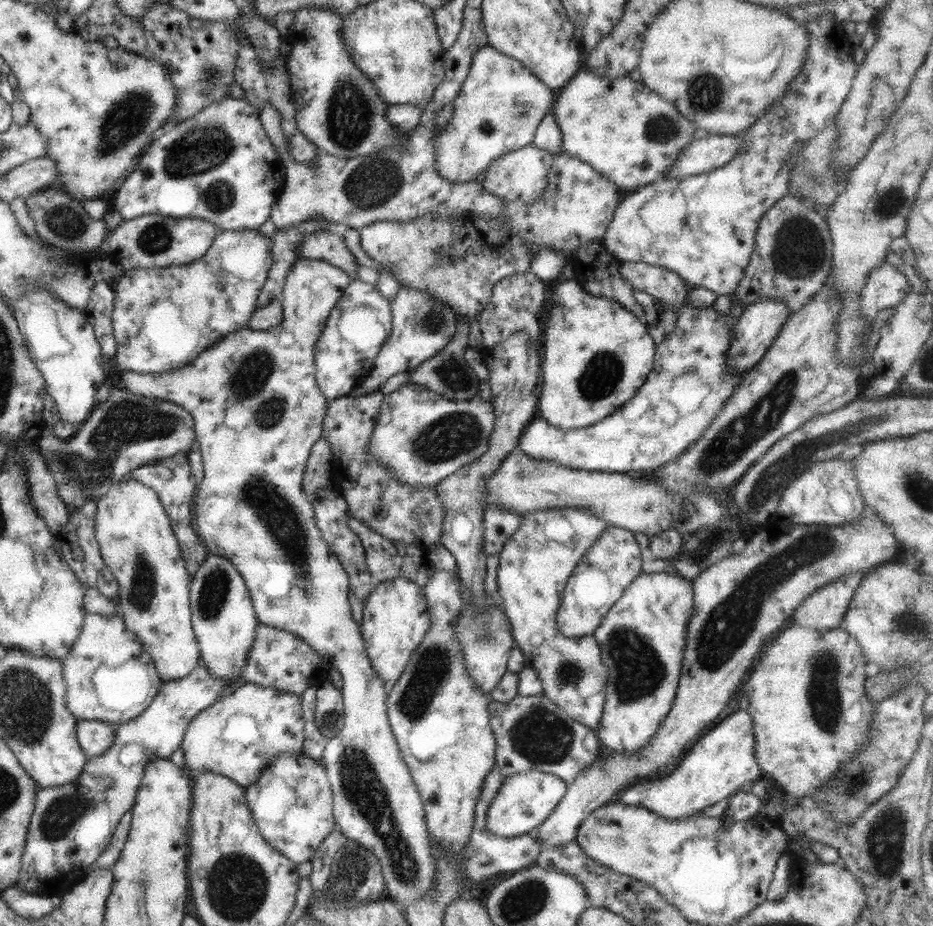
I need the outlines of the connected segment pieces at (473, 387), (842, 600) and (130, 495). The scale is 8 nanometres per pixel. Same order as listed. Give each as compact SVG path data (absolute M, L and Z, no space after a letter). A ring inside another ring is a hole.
M458 314L457 330L453 339L432 358L425 360L414 371L410 371L409 381L415 382L415 384L419 384L428 390L433 390L451 401L470 400L472 397L478 397L478 386L481 380L462 358L462 352L468 346L469 324L470 322L465 316Z
M848 573L818 588L794 610L793 622L806 628L818 629L818 632L841 627L850 600L864 576L865 573Z
M130 478L114 483L96 503L95 537L102 560L119 585L120 614L125 622L125 628L140 640L144 650L150 654L162 683L188 676L200 664L200 648L191 625L192 577L186 571L169 516L159 502L156 491Z

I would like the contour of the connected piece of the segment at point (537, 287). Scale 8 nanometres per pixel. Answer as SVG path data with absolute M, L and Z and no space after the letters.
M516 272L506 278L500 279L493 288L493 293L488 306L477 317L480 324L483 347L490 348L512 333L522 331L530 340L540 346L540 322L538 318L543 312L546 290L549 284L538 278L533 272Z

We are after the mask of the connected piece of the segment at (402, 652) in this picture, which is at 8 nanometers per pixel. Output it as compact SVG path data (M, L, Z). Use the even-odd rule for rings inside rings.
M398 578L379 583L372 588L364 604L364 620L360 622L364 649L374 670L389 688L402 674L410 660L410 655L422 644L430 628L430 612L424 598L423 588Z

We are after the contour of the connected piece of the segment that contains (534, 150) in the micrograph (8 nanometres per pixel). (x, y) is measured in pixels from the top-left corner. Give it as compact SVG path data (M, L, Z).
M528 145L524 148L508 152L508 154L494 160L492 166L486 170L482 186L490 194L499 196L504 201L522 199L527 203L537 201L547 185L548 173L552 172L552 162L555 155L536 146Z

